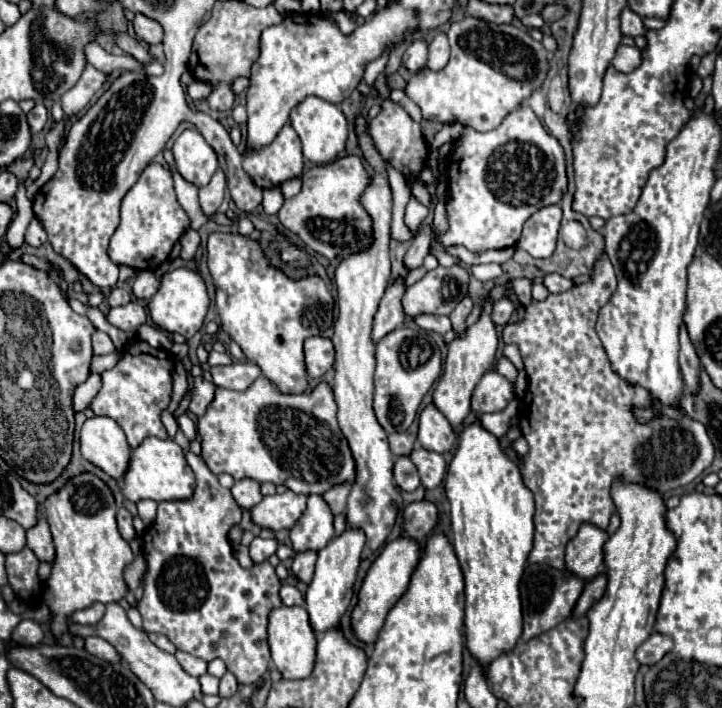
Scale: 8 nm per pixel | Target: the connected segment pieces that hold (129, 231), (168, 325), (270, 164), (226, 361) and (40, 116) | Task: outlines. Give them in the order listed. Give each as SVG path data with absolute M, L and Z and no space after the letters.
M151 162L135 182L135 186L125 194L121 202L121 222L111 236L109 244L109 258L115 264L131 266L135 270L157 270L165 260L169 260L169 252L175 242L185 234L189 228L189 216L177 202L173 190L173 176L171 172Z
M183 266L165 272L161 276L161 288L149 300L149 316L151 316L153 324L159 326L161 330L177 332L177 334L185 336L185 340L189 340L191 336L195 336L199 332L199 328L203 326L207 308L209 308L209 296L207 296L203 278L197 272L187 270Z
M285 124L269 146L249 148L243 170L259 188L273 188L303 172L303 154L297 132Z
M214 350L209 352L208 364L210 366L221 366L232 364L232 358L228 353L219 353Z
M35 104L35 108L27 114L27 122L31 128L31 134L37 134L43 130L45 122L47 122L47 108L43 104Z

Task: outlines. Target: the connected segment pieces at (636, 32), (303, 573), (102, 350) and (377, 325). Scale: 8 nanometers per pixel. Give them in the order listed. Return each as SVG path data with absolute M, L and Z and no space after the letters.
M625 8L625 10L621 12L621 32L623 32L623 36L637 38L637 36L647 34L647 28L643 26L641 16L637 16L633 10Z
M301 552L301 554L295 554L293 566L291 566L293 574L295 574L301 582L309 584L311 578L313 578L315 560L317 560L317 554L315 554L315 552Z
M95 330L95 334L93 334L93 354L101 356L101 354L111 354L113 350L115 350L113 340L105 332Z
M399 276L383 294L379 310L375 314L375 322L373 322L373 340L379 342L385 334L389 334L391 330L399 328L405 320L405 312L401 306L401 298L405 294L407 286L405 286L405 276Z

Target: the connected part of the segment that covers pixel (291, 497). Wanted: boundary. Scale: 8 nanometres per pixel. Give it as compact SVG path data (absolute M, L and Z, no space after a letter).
M291 490L283 494L265 496L257 506L251 508L251 518L255 524L271 530L293 528L293 522L305 512L305 494L293 494Z

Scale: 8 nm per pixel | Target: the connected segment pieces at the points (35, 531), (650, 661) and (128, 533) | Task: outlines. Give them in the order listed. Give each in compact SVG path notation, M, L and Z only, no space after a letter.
M39 514L39 522L37 526L33 526L31 530L27 530L27 546L33 550L33 554L47 564L53 564L55 560L55 546L51 540L51 532L49 532L49 524L45 520L43 514Z
M653 632L639 648L637 648L637 660L641 664L647 664L647 666L653 666L655 662L659 662L669 650L673 648L673 640L665 634L659 634L659 632Z
M119 508L117 510L117 524L119 524L119 532L125 540L131 540L135 538L135 528L133 528L133 518L129 514L129 510L125 508Z

